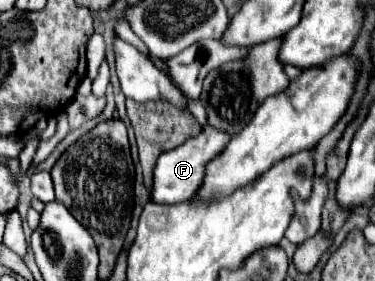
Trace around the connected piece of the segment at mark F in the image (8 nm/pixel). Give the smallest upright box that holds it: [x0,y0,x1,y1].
[152,125,232,205]

